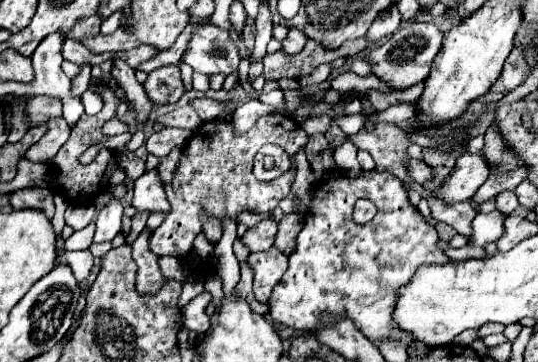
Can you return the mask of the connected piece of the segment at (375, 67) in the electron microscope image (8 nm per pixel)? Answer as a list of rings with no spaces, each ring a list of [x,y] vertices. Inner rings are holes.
[[[407,21],[401,25],[385,43],[365,53],[365,61],[371,63],[371,73],[385,81],[391,89],[403,91],[411,85],[425,81],[431,69],[431,63],[435,55],[439,53],[443,33],[433,23],[421,23],[421,21]]]

